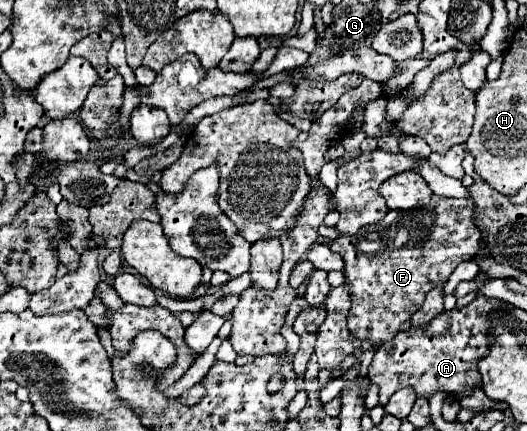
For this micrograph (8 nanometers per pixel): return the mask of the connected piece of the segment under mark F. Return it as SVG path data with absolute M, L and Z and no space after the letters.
M433 195L431 203L427 207L417 207L407 213L389 211L381 223L363 227L357 235L343 235L331 241L331 251L337 251L345 261L345 281L351 297L351 311L347 317L347 329L353 339L367 341L371 345L383 345L393 341L393 337L399 333L401 325L411 319L411 315L423 305L425 293L433 287L445 285L449 275L455 271L455 267L463 261L469 261L479 251L479 239L481 231L475 225L475 203L473 199L455 199L447 201L449 197L437 197Z

